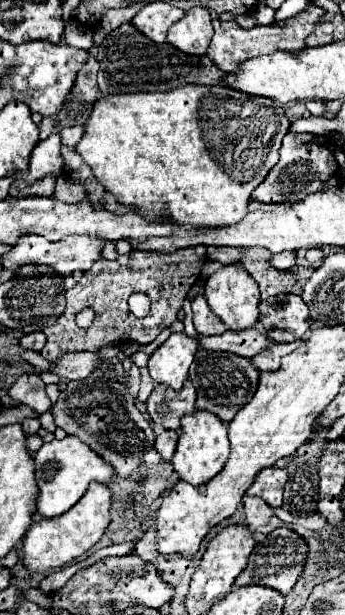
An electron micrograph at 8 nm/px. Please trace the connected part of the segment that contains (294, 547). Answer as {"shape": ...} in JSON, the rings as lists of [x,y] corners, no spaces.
{"shape":[[[281,526],[281,528],[273,530],[263,542],[259,542],[255,546],[255,552],[251,552],[251,560],[247,562],[247,568],[237,576],[233,586],[239,588],[239,586],[257,584],[257,586],[273,588],[273,590],[277,590],[279,594],[285,596],[295,586],[295,580],[299,578],[305,556],[307,556],[305,540],[301,536],[297,536],[295,532],[291,532],[289,528]]]}

